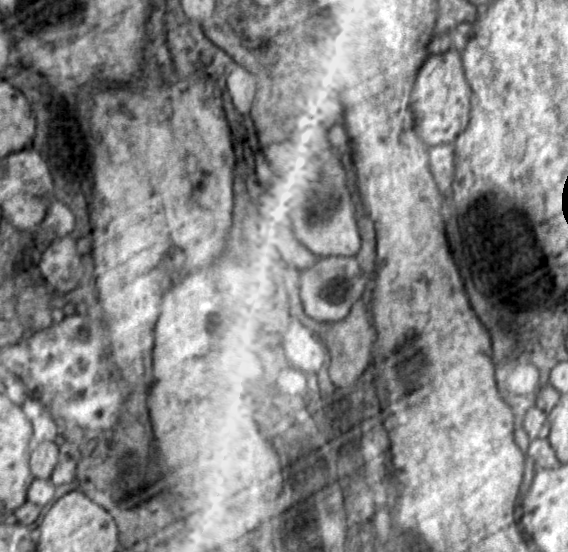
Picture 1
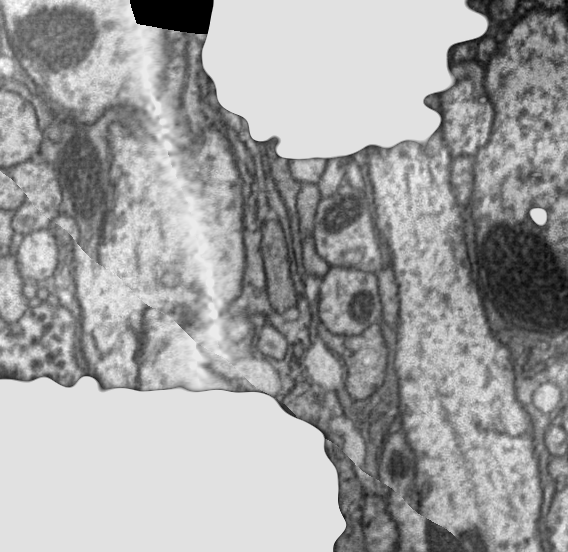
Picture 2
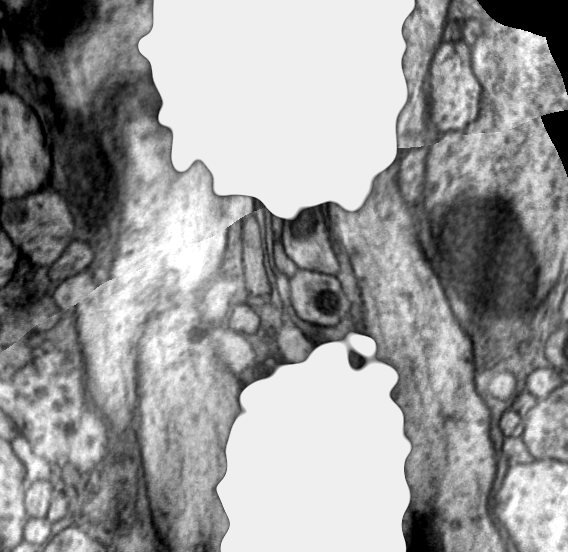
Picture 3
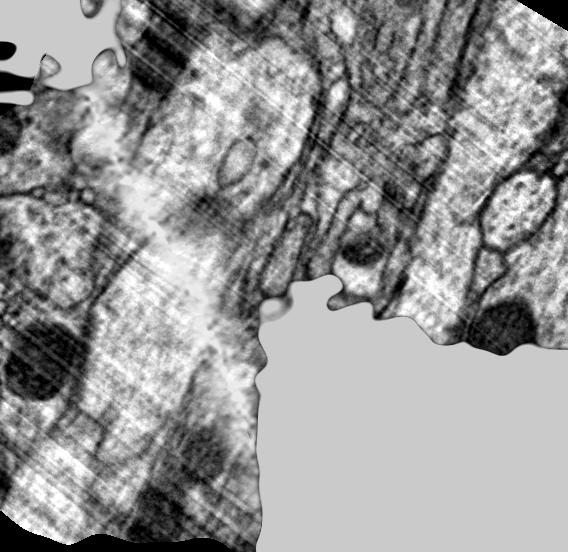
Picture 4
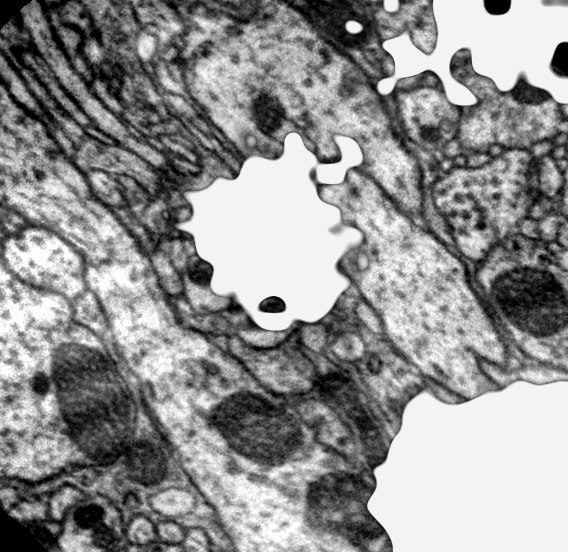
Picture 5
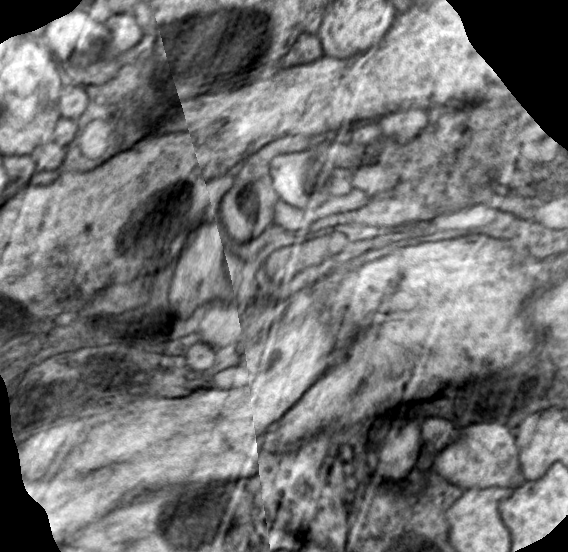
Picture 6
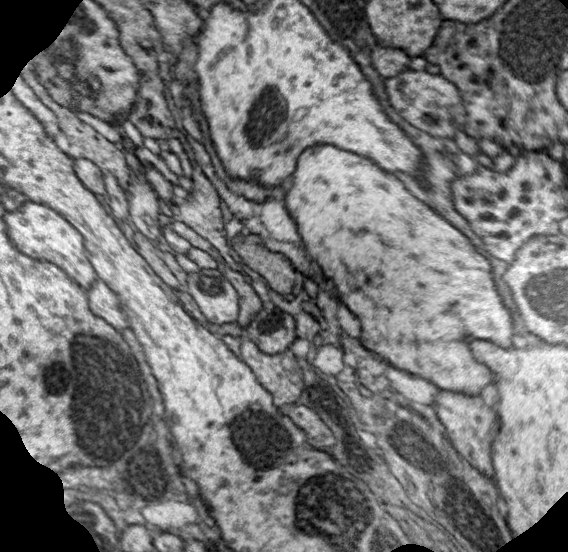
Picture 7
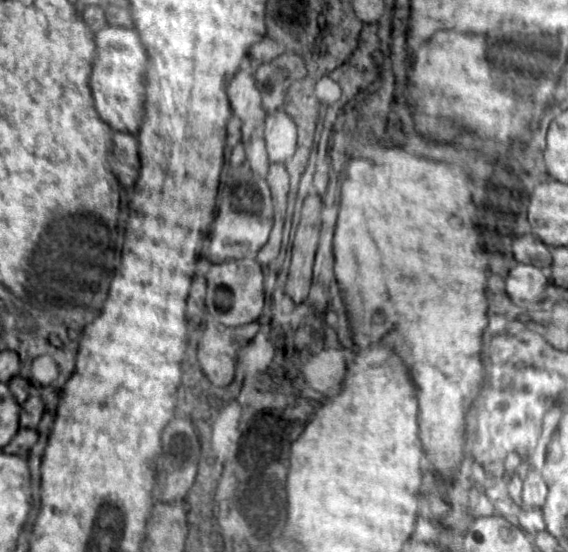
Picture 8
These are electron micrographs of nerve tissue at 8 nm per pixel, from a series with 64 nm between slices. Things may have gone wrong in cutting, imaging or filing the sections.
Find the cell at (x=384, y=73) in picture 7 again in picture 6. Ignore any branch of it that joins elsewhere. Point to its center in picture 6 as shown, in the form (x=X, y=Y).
(x=434, y=434)

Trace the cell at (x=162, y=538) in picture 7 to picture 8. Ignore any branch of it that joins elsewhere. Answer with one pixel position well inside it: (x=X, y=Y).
(x=18, y=384)

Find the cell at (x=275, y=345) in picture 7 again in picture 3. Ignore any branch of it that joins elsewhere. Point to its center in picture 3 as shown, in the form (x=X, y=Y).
(x=318, y=298)

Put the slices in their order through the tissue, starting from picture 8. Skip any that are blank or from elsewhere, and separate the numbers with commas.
8, 2, 3, 1, 6, 4, 5, 7

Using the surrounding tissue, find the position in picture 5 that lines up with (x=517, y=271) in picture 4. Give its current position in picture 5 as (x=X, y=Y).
(x=59, y=322)

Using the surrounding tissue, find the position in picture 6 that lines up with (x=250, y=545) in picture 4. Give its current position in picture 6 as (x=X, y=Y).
(x=20, y=322)

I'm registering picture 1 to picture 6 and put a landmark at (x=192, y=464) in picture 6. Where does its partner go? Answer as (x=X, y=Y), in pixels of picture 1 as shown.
(x=187, y=447)

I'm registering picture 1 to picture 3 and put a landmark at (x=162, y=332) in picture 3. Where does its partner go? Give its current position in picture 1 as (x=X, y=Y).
(x=180, y=320)

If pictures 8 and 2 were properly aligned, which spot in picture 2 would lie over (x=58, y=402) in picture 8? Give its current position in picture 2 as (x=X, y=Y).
(x=530, y=431)

